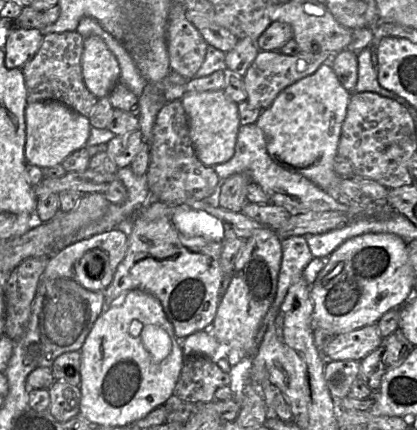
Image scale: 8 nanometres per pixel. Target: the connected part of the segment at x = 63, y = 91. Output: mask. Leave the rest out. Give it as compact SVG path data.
M76 31L49 33L43 36L35 56L22 68L27 90L27 103L59 101L89 118L97 98L87 89L82 76L84 38Z

